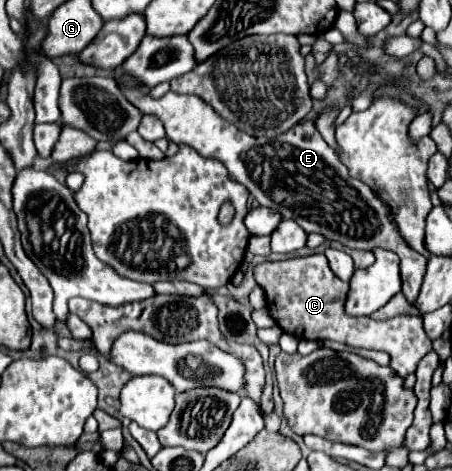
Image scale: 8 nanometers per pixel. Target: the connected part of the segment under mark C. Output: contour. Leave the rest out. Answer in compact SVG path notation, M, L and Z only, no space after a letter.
M325 255L295 257L285 261L265 261L253 269L257 285L267 295L267 307L275 323L299 337L311 341L333 339L349 347L377 349L391 355L391 369L407 377L415 371L417 361L431 351L431 339L423 329L423 319L419 315L395 315L385 321L375 321L371 317L347 317L345 299L349 283L341 281L331 269Z

